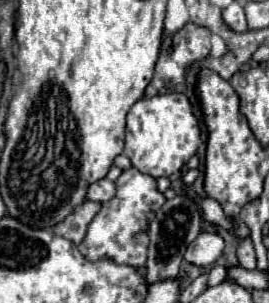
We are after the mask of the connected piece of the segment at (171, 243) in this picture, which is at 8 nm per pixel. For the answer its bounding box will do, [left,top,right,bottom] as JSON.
[146,195,202,285]

